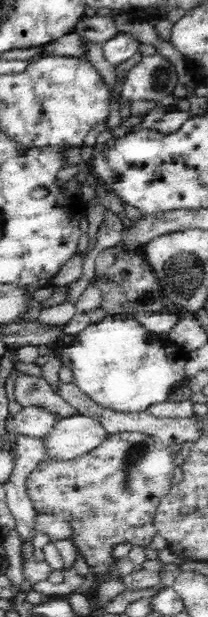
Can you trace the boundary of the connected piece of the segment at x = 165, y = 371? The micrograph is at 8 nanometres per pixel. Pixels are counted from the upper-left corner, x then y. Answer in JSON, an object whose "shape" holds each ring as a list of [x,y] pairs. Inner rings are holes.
{"shape":[[[107,314],[101,321],[80,331],[75,340],[61,351],[60,359],[64,366],[72,369],[76,386],[99,406],[116,410],[118,415],[142,415],[152,407],[166,403],[168,394],[176,388],[176,384],[186,380],[178,350],[182,349],[175,344],[164,346],[164,340],[149,340],[149,331],[134,316]]]}

